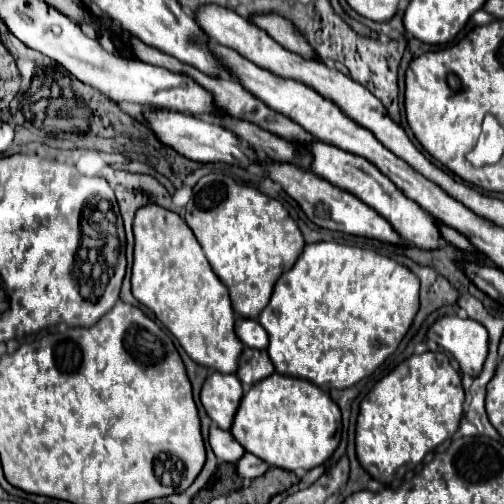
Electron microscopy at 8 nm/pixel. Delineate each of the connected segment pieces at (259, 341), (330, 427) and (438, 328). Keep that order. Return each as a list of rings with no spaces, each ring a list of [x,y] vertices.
[[[236,318],[236,334],[250,348],[258,348],[258,350],[266,350],[268,348],[268,334],[260,326],[258,320]]]
[[[274,372],[244,394],[230,432],[244,444],[246,452],[260,456],[270,466],[284,470],[312,470],[324,464],[338,448],[334,436],[340,418],[338,404],[322,388],[310,380]]]
[[[442,316],[428,330],[428,338],[440,344],[446,352],[450,352],[460,362],[460,368],[464,374],[470,374],[476,378],[482,372],[484,360],[488,356],[488,330],[480,322],[472,318],[460,318],[460,316]]]

